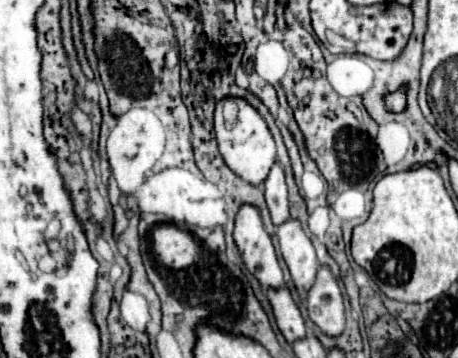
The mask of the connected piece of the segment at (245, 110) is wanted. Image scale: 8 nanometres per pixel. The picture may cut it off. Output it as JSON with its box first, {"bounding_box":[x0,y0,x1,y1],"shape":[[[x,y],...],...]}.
{"bounding_box":[214,98,276,186],"shape":[[[224,98],[222,102],[218,102],[214,112],[214,130],[226,166],[252,186],[264,184],[272,164],[276,162],[276,146],[262,116],[240,98]]]}

